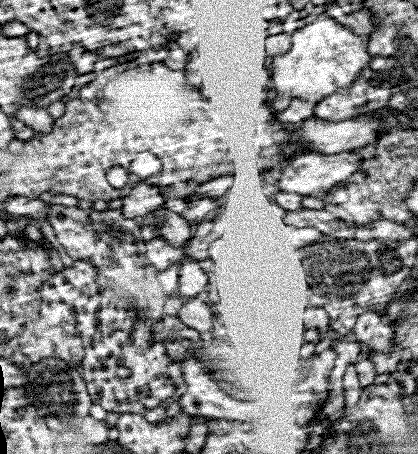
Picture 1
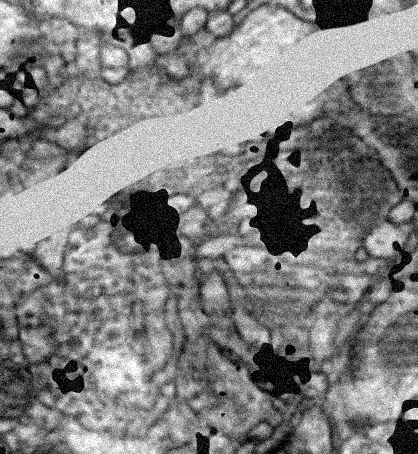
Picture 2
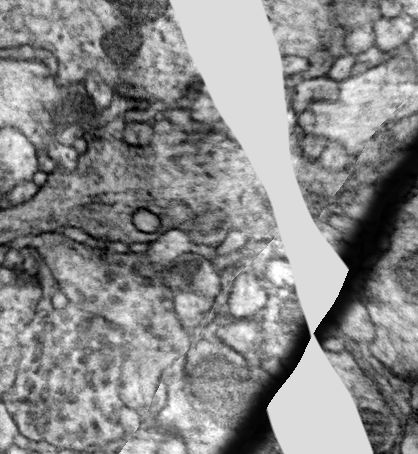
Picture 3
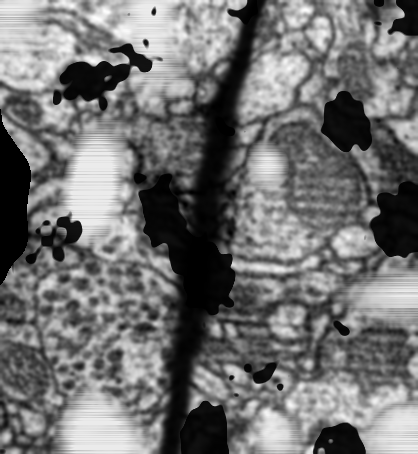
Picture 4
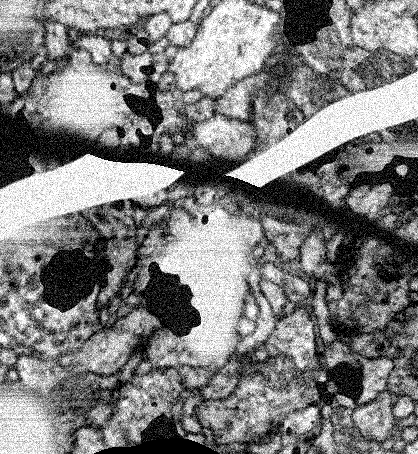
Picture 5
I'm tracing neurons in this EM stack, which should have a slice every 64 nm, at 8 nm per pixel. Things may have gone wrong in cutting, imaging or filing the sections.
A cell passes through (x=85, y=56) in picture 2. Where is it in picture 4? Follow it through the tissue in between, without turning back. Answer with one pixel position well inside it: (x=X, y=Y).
(x=149, y=101)

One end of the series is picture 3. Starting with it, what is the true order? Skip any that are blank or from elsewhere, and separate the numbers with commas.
3, 1, 5, 2, 4

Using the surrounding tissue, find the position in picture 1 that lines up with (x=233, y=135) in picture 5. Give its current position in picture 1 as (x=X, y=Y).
(x=327, y=133)

